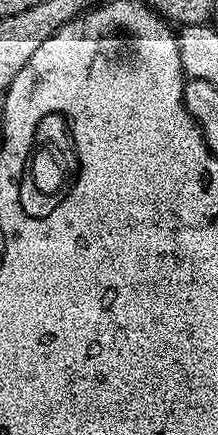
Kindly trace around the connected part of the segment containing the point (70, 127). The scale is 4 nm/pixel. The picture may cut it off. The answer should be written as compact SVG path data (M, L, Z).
M51 108L42 114L41 118L33 124L33 132L29 136L29 148L25 148L25 161L21 163L21 176L17 176L17 204L21 204L22 214L35 222L43 222L49 215L55 214L55 209L73 197L75 186L82 184L82 175L87 168L85 155L75 145L77 122L70 111Z

